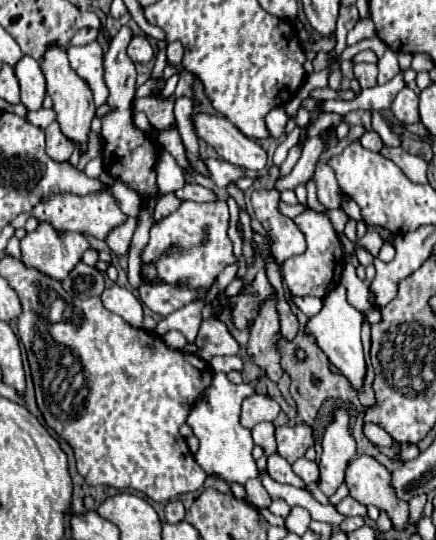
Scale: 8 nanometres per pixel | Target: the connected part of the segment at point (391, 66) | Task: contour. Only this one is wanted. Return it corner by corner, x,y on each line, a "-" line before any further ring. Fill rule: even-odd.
387,48
377,66
379,66
379,84
385,84
385,82
389,82
391,78
395,78
395,76
399,74
397,52
393,52
391,48

